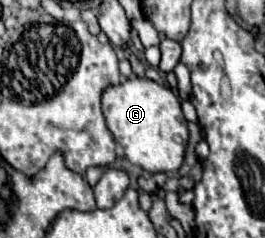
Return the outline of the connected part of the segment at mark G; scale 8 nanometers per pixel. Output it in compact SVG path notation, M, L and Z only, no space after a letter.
M132 77L104 91L102 111L110 133L124 147L124 155L132 165L148 173L174 173L180 169L188 145L188 121L170 87L162 87L144 77Z

